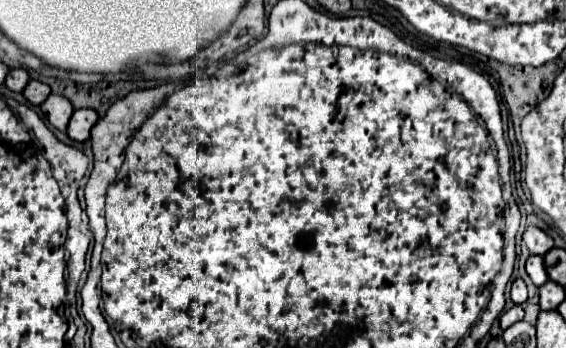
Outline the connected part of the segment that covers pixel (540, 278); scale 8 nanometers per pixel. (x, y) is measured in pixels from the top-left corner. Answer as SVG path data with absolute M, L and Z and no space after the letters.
M529 256L527 262L525 262L525 268L527 268L527 274L537 288L543 286L549 280L545 264L543 264L543 256Z

